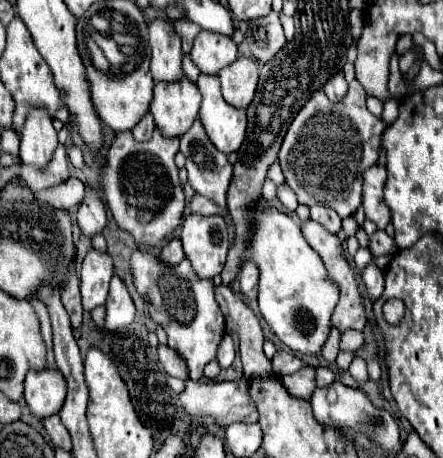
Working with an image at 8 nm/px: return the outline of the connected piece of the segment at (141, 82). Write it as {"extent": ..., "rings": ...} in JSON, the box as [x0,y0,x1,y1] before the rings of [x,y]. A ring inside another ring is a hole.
{"extent":[79,46,155,132],"rings":[[[79,46],[79,52],[81,52],[83,64],[87,68],[87,76],[89,76],[89,84],[91,84],[91,92],[93,92],[93,104],[95,104],[101,120],[117,132],[133,130],[133,126],[149,112],[149,104],[153,100],[155,82],[153,82],[153,76],[151,76],[150,54],[145,54],[143,62],[139,64],[139,68],[135,72],[127,74],[125,78],[113,78],[105,72],[99,72],[97,68],[93,68],[85,46]]]}

